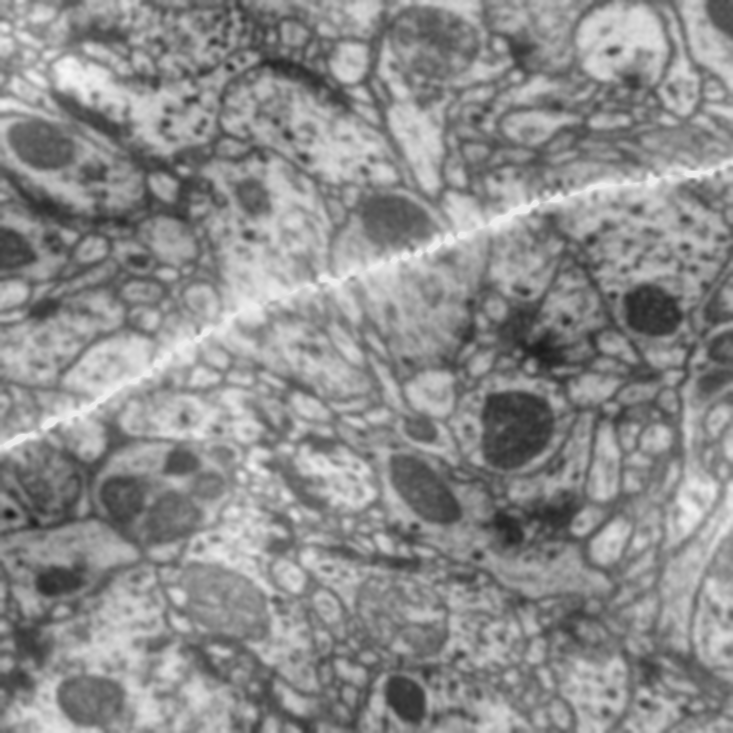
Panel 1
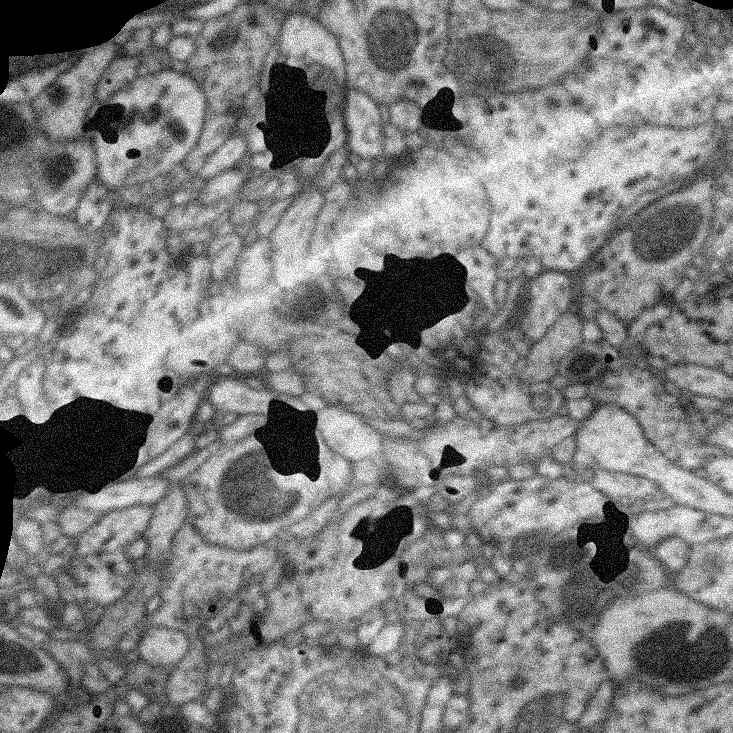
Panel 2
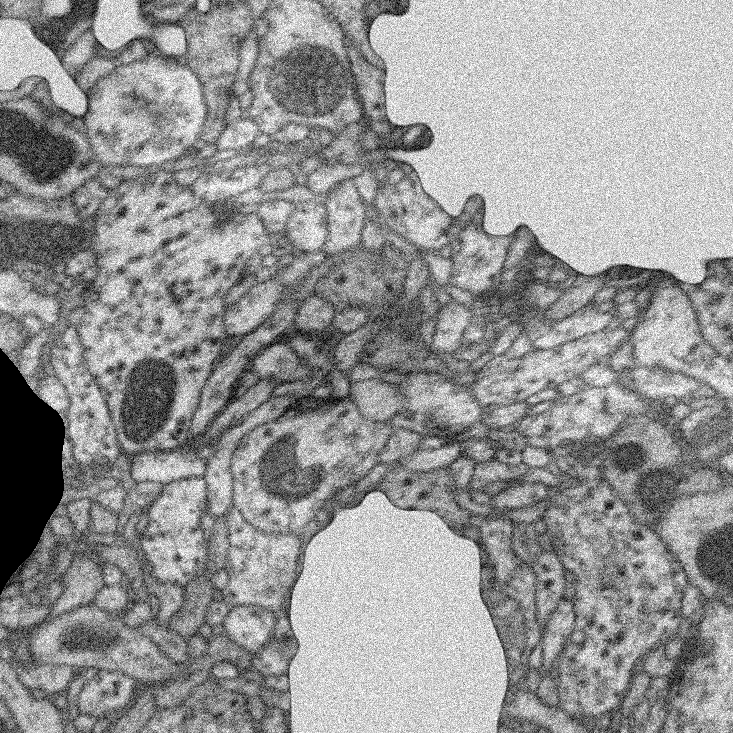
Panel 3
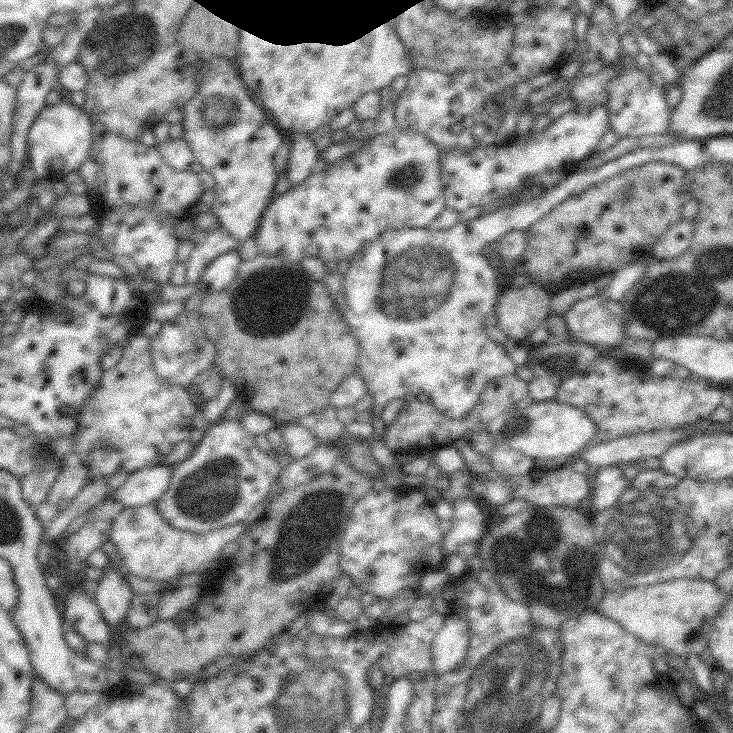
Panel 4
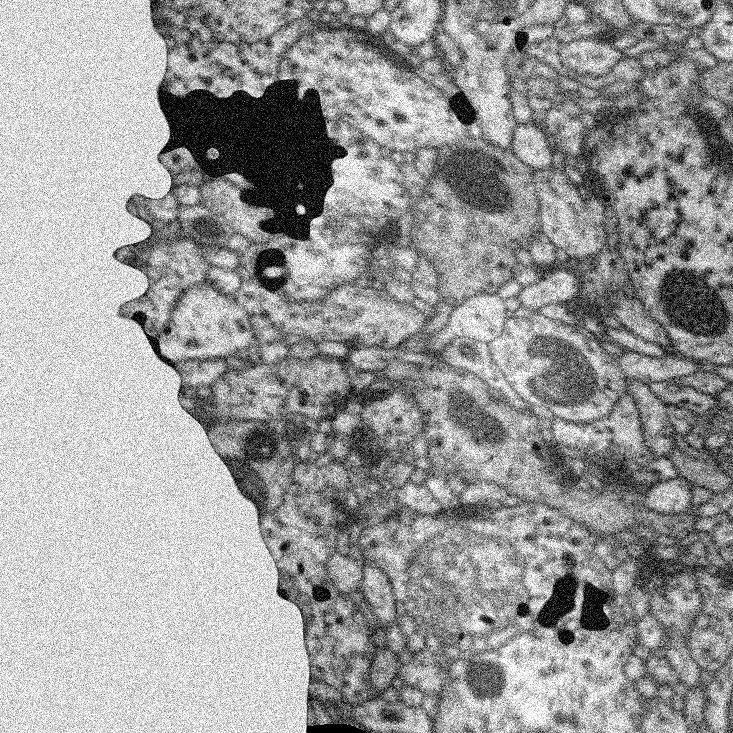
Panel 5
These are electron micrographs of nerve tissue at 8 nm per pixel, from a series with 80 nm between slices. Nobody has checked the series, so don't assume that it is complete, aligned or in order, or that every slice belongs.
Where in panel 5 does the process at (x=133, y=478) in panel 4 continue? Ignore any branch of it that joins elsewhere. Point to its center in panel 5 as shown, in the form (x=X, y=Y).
(x=634, y=367)

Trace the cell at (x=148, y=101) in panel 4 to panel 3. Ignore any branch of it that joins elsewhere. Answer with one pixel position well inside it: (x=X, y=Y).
(x=210, y=36)

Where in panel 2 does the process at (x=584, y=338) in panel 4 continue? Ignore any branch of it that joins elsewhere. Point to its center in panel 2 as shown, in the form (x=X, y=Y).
(x=613, y=331)

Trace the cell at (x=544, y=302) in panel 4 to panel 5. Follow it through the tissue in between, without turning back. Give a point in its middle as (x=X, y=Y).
(x=248, y=217)

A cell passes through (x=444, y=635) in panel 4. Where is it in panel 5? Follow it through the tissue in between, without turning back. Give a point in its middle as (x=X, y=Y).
(x=347, y=575)

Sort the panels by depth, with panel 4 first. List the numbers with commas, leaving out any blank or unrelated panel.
4, 1, 5, 2, 3

